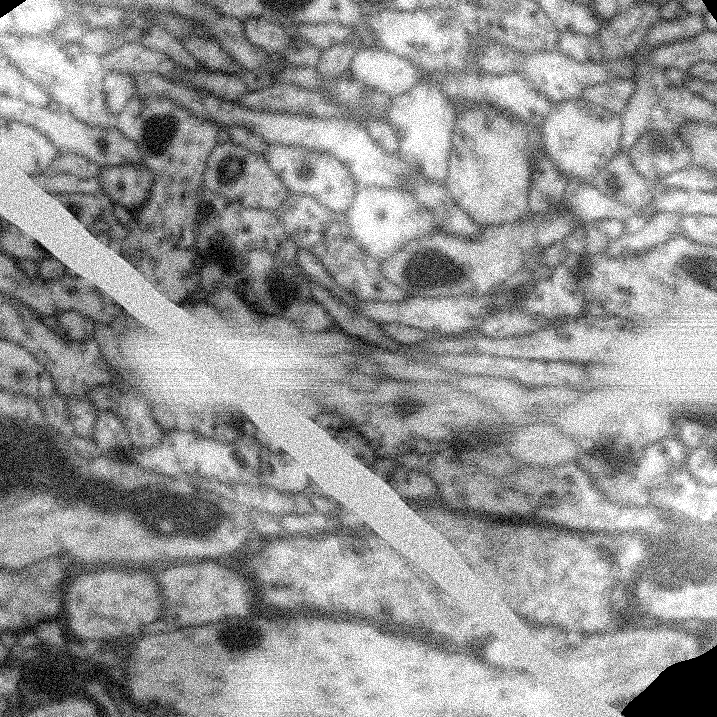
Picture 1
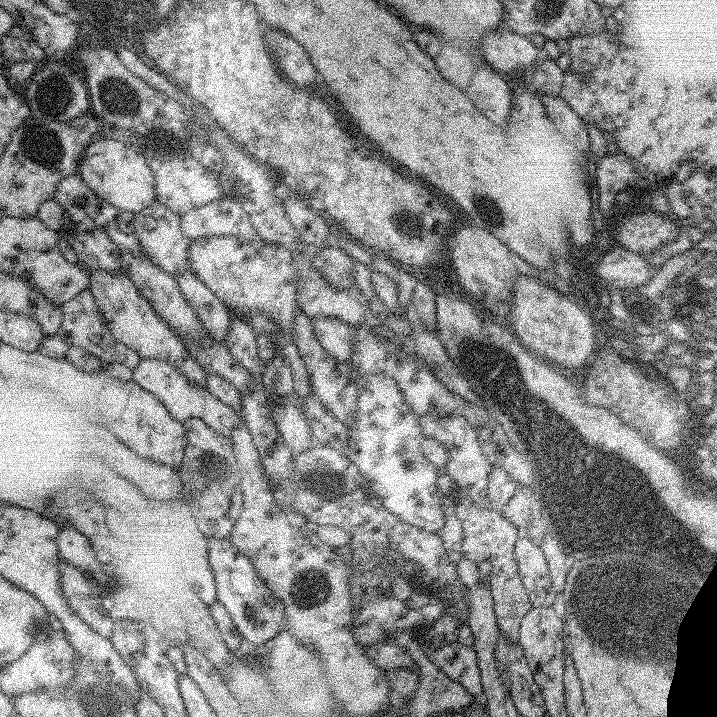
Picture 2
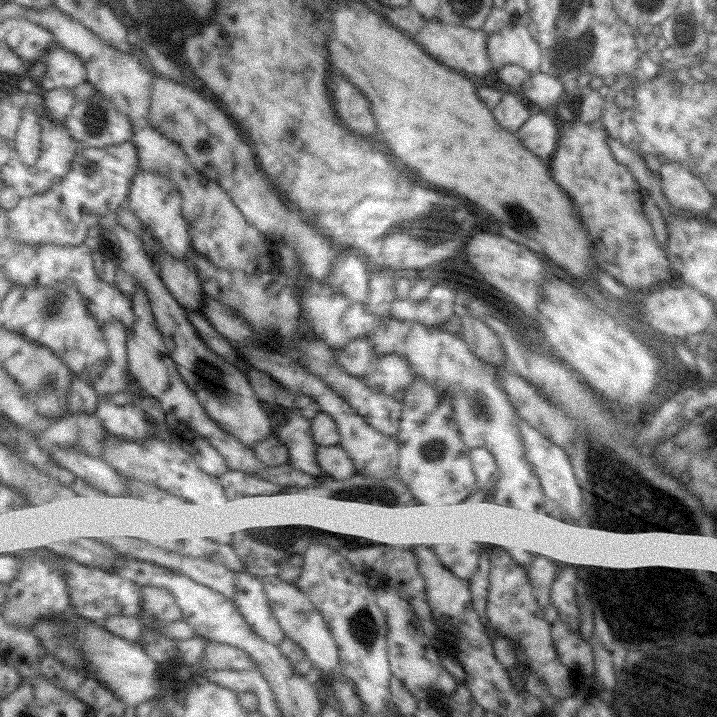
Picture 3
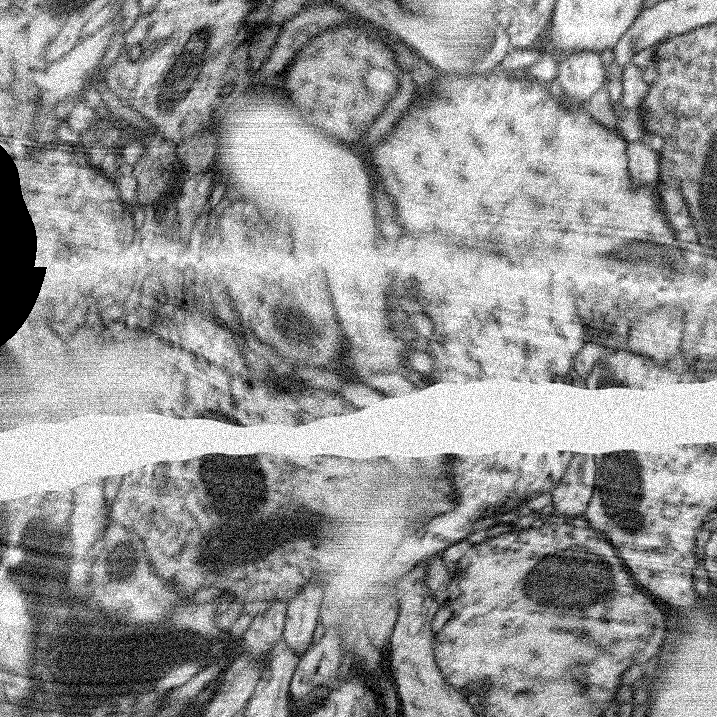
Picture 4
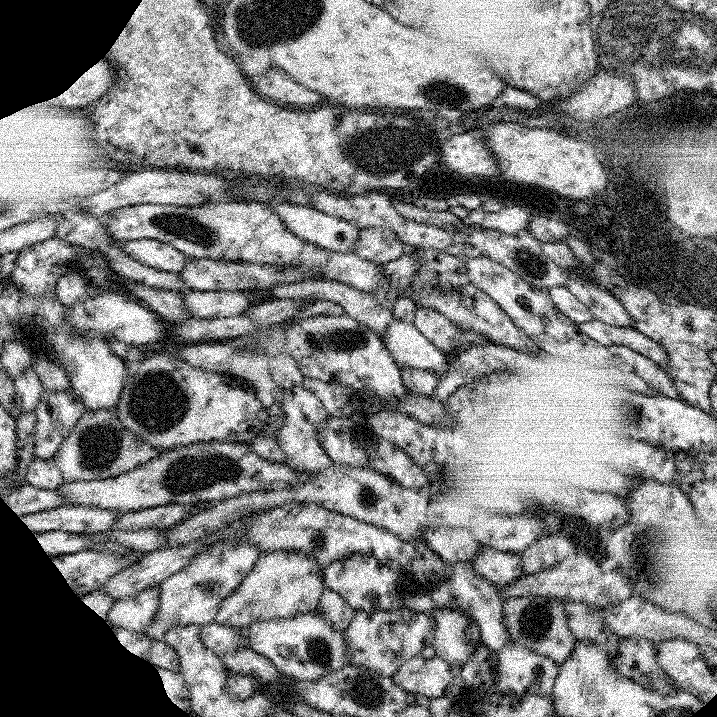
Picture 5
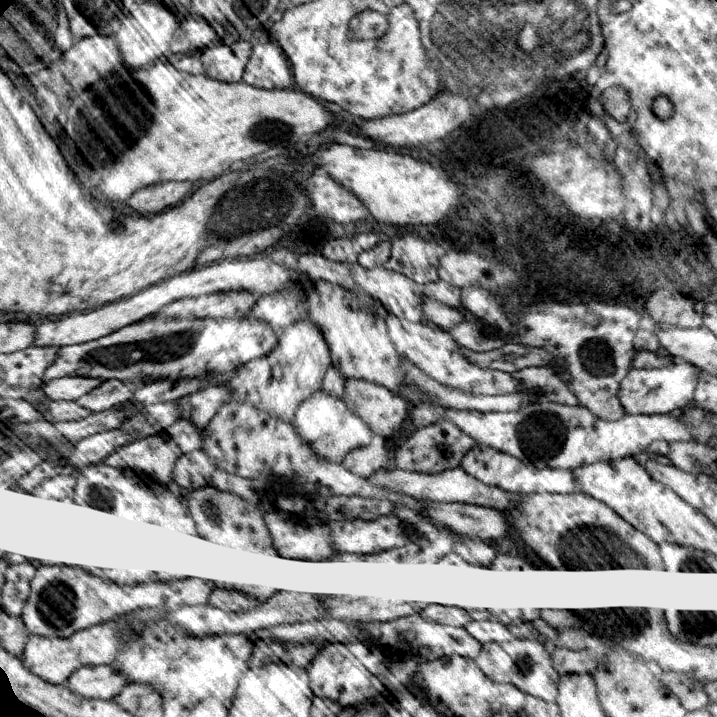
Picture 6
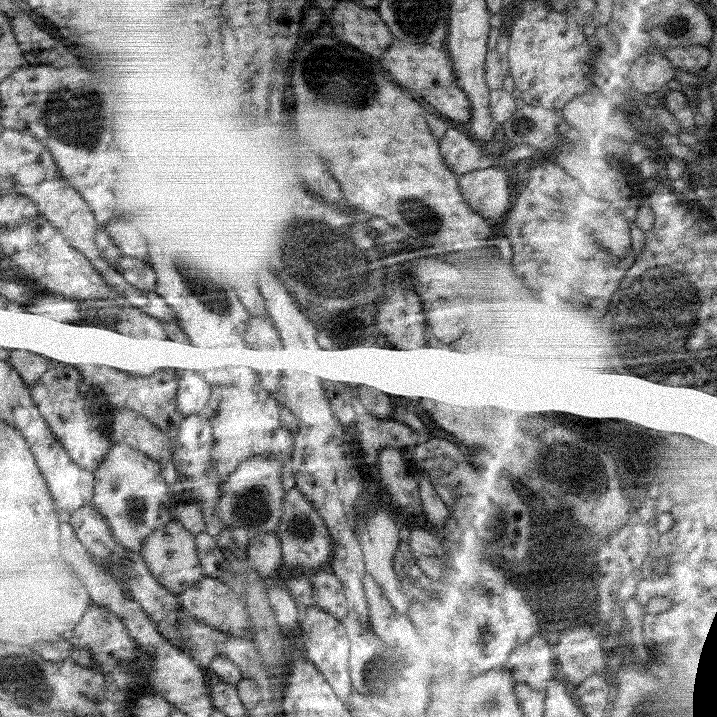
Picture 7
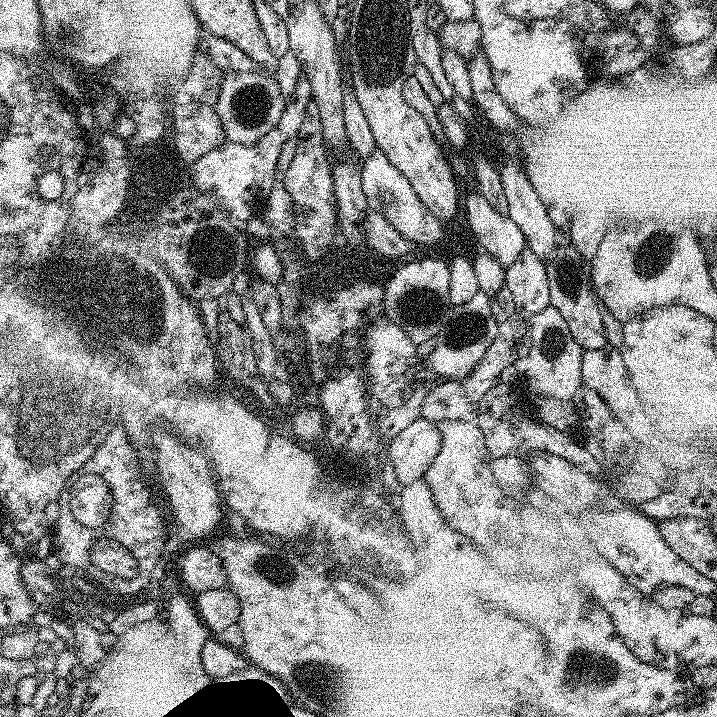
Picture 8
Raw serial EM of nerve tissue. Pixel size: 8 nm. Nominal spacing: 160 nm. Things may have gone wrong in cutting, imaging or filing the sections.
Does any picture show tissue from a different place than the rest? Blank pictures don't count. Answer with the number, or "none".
4

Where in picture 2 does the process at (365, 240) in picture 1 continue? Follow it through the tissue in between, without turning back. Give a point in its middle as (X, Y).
(155, 481)

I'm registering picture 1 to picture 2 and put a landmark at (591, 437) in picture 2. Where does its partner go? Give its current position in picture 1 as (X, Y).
(52, 514)

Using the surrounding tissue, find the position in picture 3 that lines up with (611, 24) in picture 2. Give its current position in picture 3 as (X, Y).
(649, 44)

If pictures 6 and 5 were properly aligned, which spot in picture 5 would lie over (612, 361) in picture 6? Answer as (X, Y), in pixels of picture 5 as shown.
(697, 366)

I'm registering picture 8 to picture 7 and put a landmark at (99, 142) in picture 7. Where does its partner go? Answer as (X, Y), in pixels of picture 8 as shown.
(563, 648)

